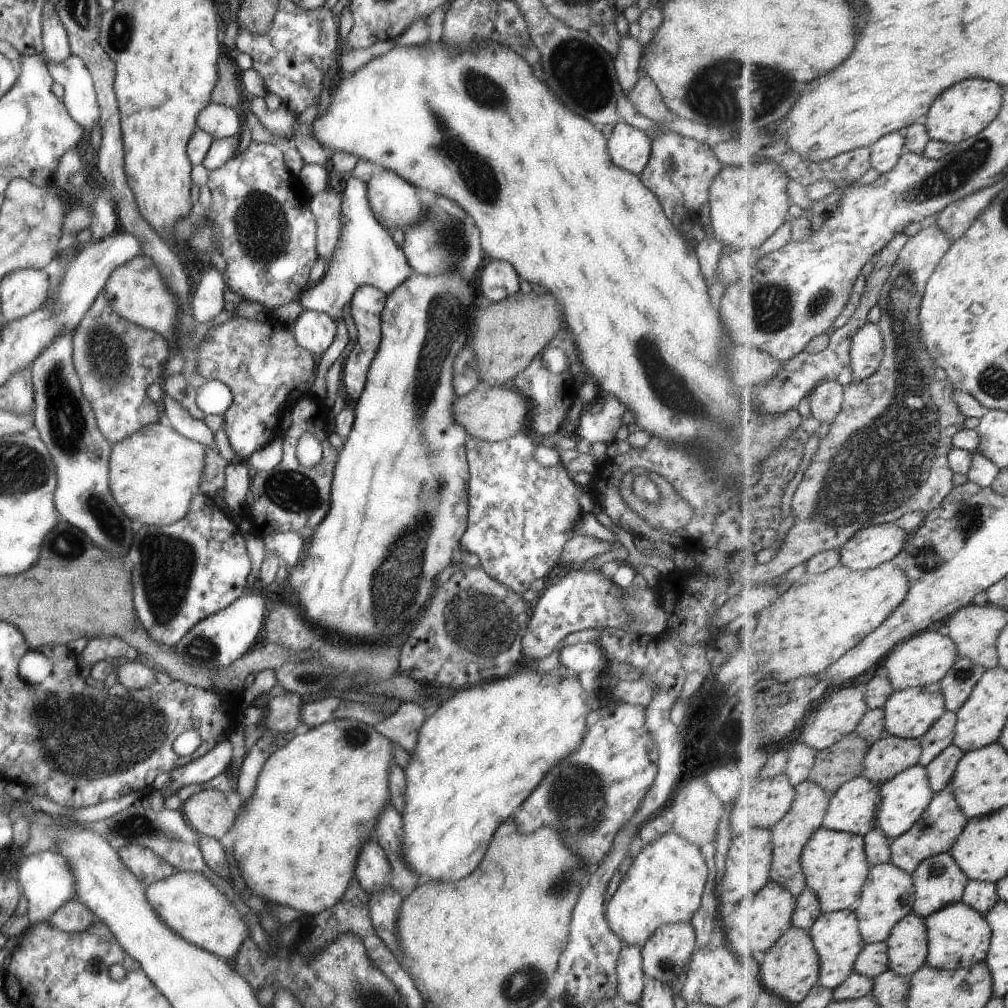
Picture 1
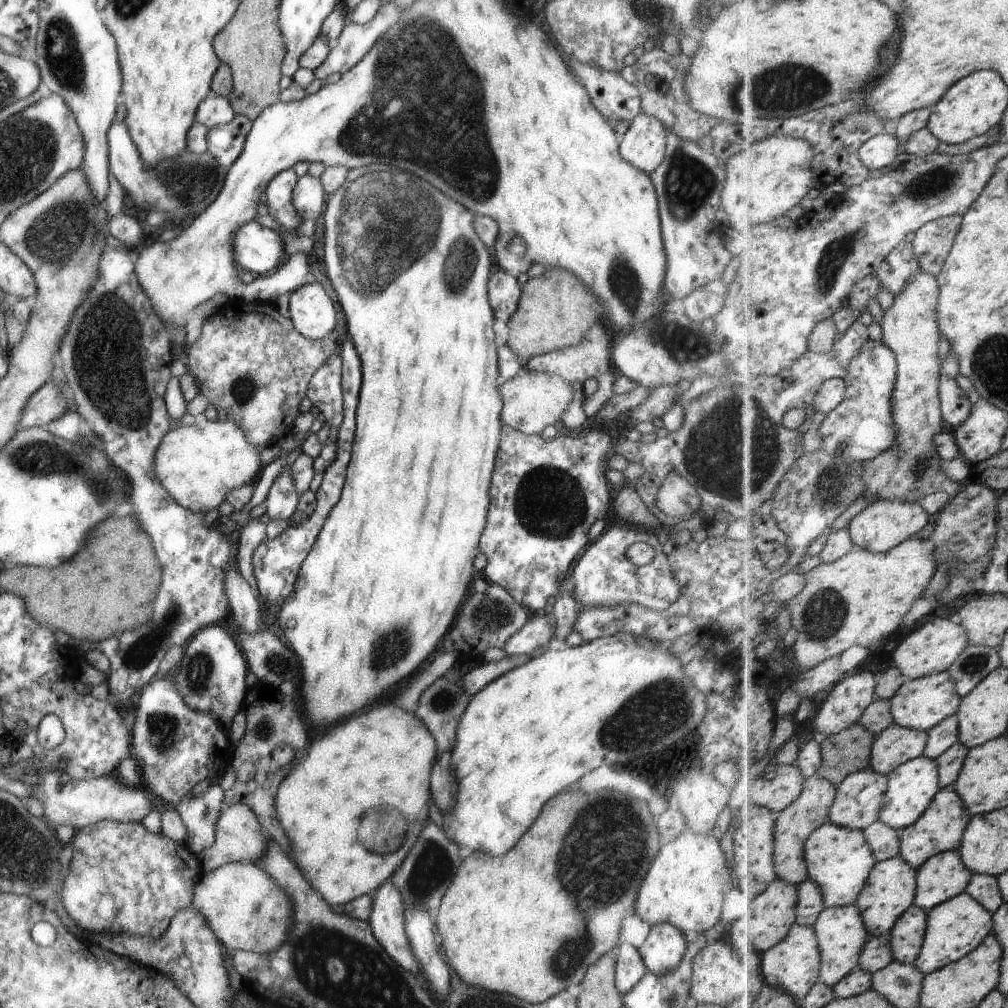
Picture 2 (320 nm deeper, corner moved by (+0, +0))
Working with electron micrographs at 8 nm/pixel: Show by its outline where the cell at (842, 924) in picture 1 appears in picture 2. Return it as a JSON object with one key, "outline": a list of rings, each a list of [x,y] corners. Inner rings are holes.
{"outline":[[[855,904],[846,907],[825,907],[815,923],[817,940],[820,942],[821,982],[834,987],[847,978],[860,964],[860,954],[869,939],[864,916]]]}

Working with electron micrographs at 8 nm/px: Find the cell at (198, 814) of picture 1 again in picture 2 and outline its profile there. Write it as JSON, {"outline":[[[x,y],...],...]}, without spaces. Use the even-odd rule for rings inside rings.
{"outline":[[[235,803],[221,810],[215,826],[214,843],[196,854],[202,873],[211,872],[230,862],[251,861],[257,864],[266,851],[268,837],[263,833],[255,813],[247,805]]]}

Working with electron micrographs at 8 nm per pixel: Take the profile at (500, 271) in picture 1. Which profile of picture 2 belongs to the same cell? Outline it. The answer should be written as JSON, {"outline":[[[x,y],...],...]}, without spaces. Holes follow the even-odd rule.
{"outline":[[[501,268],[490,272],[487,283],[488,303],[492,310],[494,341],[498,347],[506,342],[508,320],[515,312],[520,297],[519,284],[514,274]]]}

